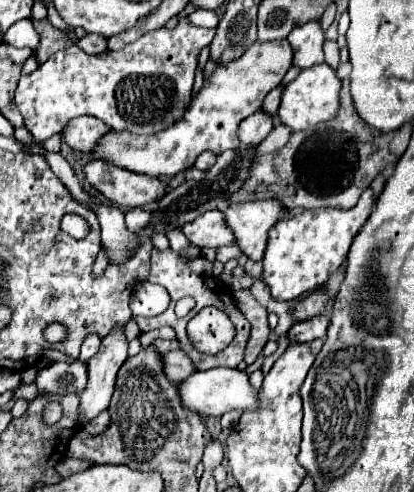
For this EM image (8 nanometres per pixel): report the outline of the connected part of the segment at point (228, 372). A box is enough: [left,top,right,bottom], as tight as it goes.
[179,367,259,415]

